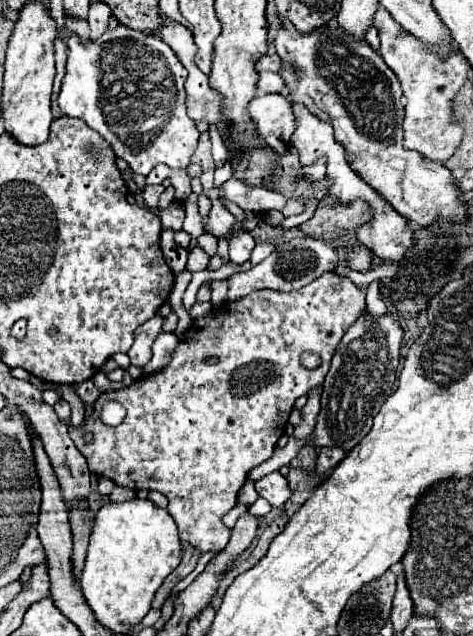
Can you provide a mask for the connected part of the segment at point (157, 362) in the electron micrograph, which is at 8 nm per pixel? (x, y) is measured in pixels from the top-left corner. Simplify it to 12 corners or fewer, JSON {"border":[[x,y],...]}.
{"border":[[157,336],[145,374],[161,370],[177,346],[175,336]]}

